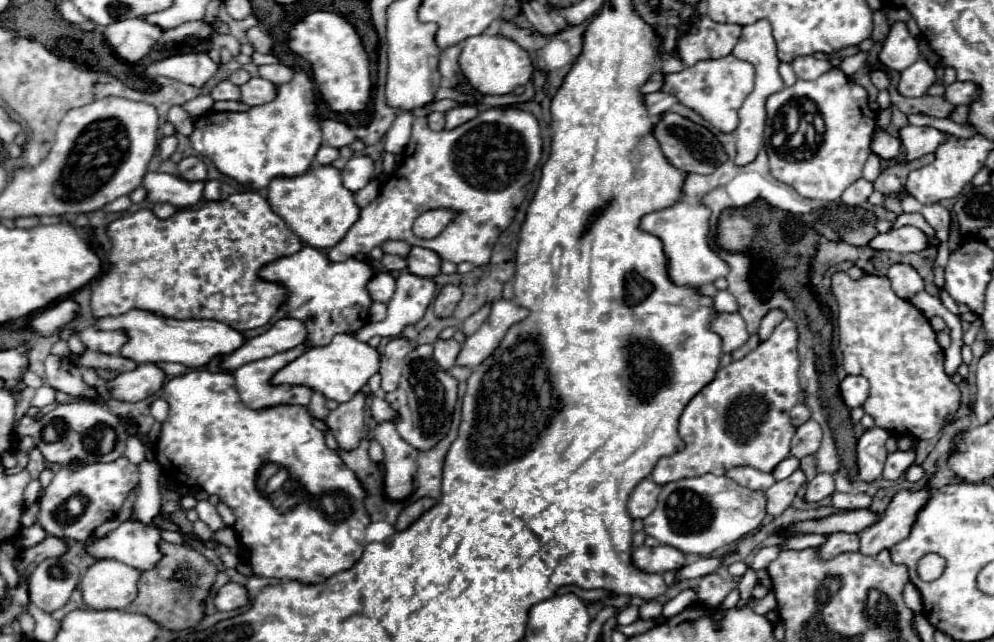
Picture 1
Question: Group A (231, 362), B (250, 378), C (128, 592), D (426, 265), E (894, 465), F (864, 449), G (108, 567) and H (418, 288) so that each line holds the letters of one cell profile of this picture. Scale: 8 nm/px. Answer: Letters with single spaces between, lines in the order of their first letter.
A
B
C G
D
E
F
H

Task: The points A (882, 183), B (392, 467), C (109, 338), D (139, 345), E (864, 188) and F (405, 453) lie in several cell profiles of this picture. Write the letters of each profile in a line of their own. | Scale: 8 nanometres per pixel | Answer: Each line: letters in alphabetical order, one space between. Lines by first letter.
A
B F
C
D
E

